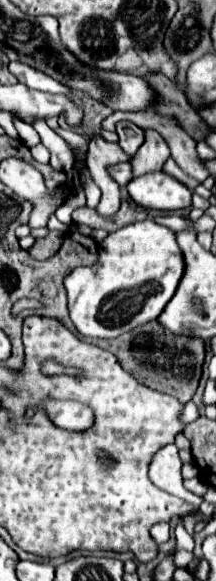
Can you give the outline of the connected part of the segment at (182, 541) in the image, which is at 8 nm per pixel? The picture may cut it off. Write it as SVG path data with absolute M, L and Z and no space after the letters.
M179 519L177 527L175 527L175 537L177 537L177 549L185 549L185 551L193 551L195 549L193 537L183 527L183 519Z

